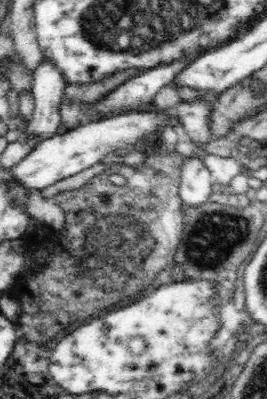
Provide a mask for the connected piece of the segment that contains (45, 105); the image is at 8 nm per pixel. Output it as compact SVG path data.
M46 58L41 60L32 76L31 92L35 97L35 109L31 122L22 135L24 138L36 136L38 143L59 134L60 105L68 82L63 78L61 71Z

